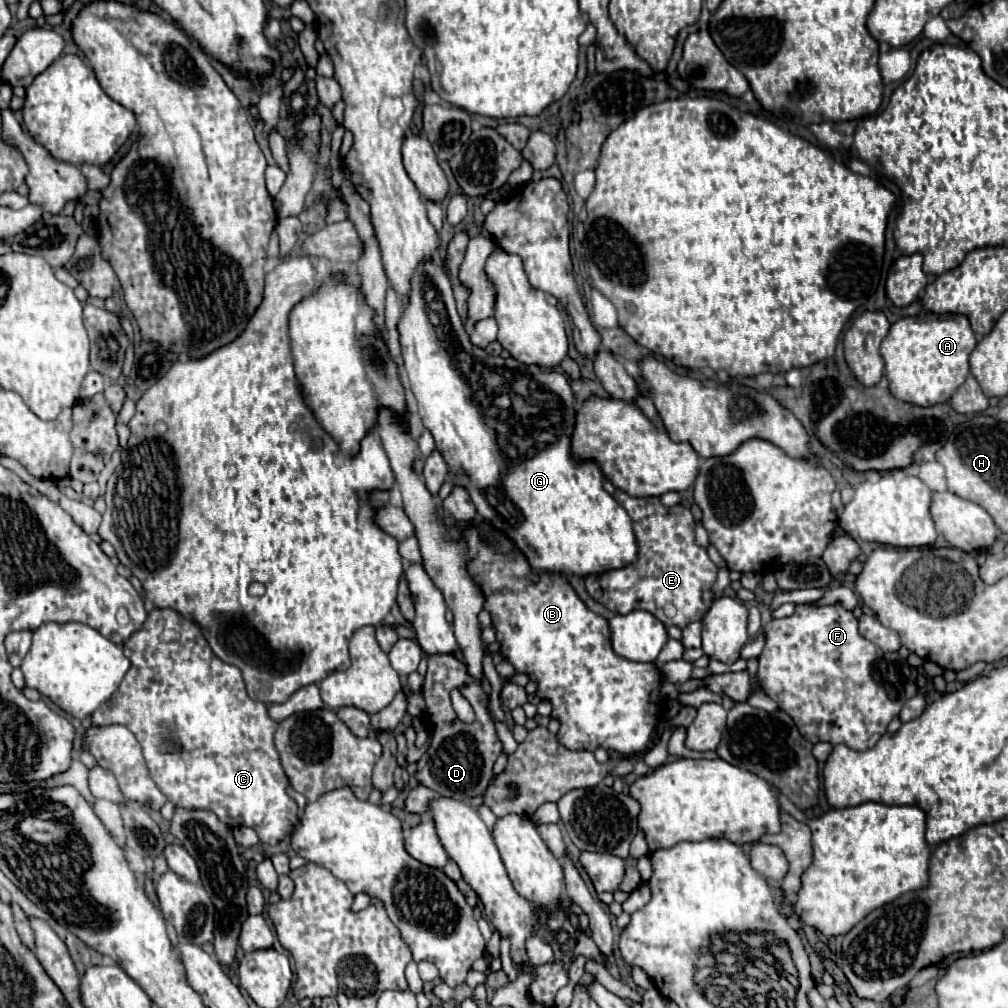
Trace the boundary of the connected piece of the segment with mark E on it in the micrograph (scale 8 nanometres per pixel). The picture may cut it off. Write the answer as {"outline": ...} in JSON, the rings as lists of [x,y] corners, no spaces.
{"outline":[[[617,491],[615,499],[633,519],[633,529],[639,543],[639,559],[629,567],[609,571],[601,577],[589,575],[585,579],[587,593],[613,613],[629,613],[637,609],[649,611],[665,627],[675,625],[683,629],[689,623],[703,619],[707,611],[707,605],[703,603],[703,591],[713,587],[717,579],[717,565],[709,559],[707,551],[695,543],[691,511],[683,505],[665,507],[657,497],[629,497],[623,491]]]}

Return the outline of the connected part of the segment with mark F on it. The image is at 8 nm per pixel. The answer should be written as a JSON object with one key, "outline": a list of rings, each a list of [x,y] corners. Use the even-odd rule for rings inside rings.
{"outline":[[[801,603],[795,605],[795,613],[791,617],[783,617],[783,619],[771,619],[769,623],[765,623],[763,627],[763,635],[765,635],[765,647],[763,653],[757,657],[759,659],[759,671],[757,671],[757,681],[763,687],[763,691],[779,705],[781,711],[785,711],[793,723],[797,725],[797,729],[801,731],[801,735],[811,741],[811,743],[819,743],[819,741],[827,741],[831,745],[839,745],[845,743],[849,749],[853,751],[865,751],[875,747],[875,743],[885,735],[887,725],[893,717],[899,715],[901,707],[905,705],[907,699],[911,699],[917,693],[917,669],[911,667],[909,663],[905,663],[899,653],[885,653],[881,647],[877,647],[875,643],[871,643],[869,639],[865,639],[859,633],[859,621],[857,617],[847,611],[841,603],[833,603],[833,605],[809,605],[809,603]]]}

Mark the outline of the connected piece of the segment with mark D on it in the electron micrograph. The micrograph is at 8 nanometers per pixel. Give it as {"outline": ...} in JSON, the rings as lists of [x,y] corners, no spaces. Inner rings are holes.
{"outline":[[[431,655],[423,697],[427,703],[427,719],[429,723],[433,723],[433,741],[427,753],[417,763],[417,781],[443,797],[471,803],[473,797],[483,795],[483,791],[487,789],[493,777],[493,763],[503,751],[503,745],[495,731],[495,723],[491,721],[487,711],[489,695],[483,691],[481,681],[467,673],[467,665],[463,661],[455,659],[453,655]],[[453,687],[459,687],[465,699],[475,709],[475,721],[471,725],[459,721],[451,707],[449,691]]]}

